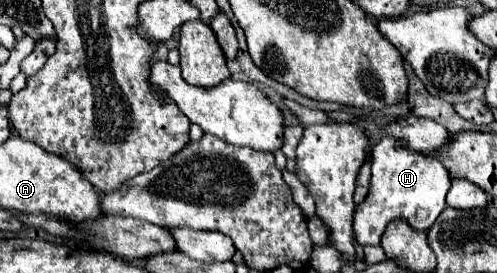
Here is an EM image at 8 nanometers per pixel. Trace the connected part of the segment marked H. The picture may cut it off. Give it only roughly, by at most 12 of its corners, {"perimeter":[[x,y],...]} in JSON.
{"perimeter":[[384,135],[372,149],[360,245],[400,217],[426,231],[446,207],[450,173]]}

